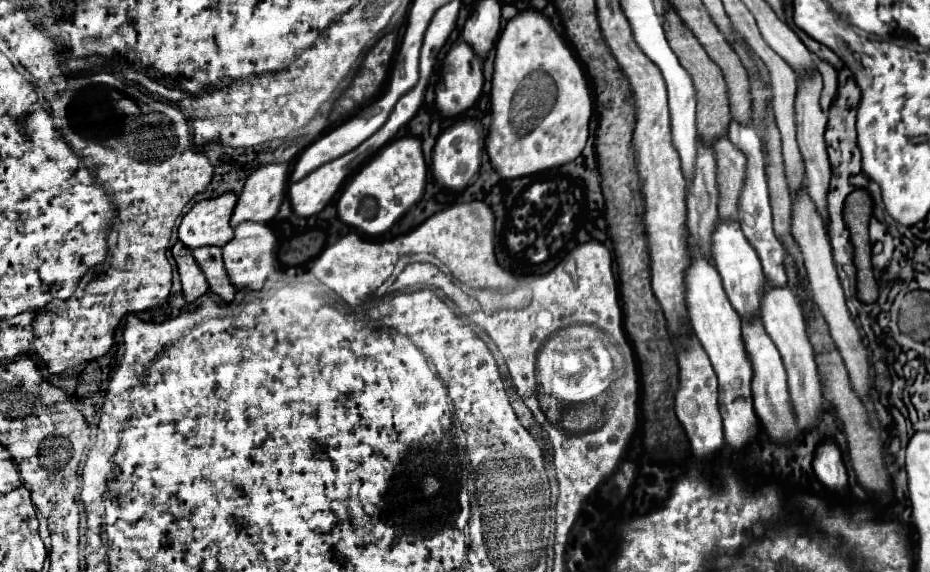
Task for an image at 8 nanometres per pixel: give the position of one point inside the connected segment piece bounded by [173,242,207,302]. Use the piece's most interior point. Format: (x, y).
(194, 284)

